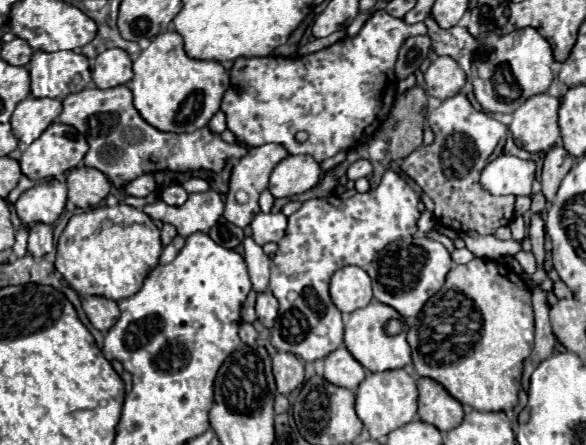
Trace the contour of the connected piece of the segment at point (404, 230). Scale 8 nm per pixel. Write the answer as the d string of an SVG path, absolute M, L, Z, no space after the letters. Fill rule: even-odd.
M386 170L380 186L374 190L368 190L364 194L354 194L348 200L340 200L334 194L326 198L306 200L300 206L300 210L296 210L288 218L286 234L278 242L278 250L270 266L270 290L280 302L280 316L272 328L272 344L276 346L276 350L292 352L302 360L314 362L326 358L330 352L342 346L342 334L344 334L342 314L334 306L328 294L328 284L332 274L348 264L364 268L386 244L404 236L414 236L418 232L418 218L420 218L418 200L420 196L416 196L416 192L394 170Z

